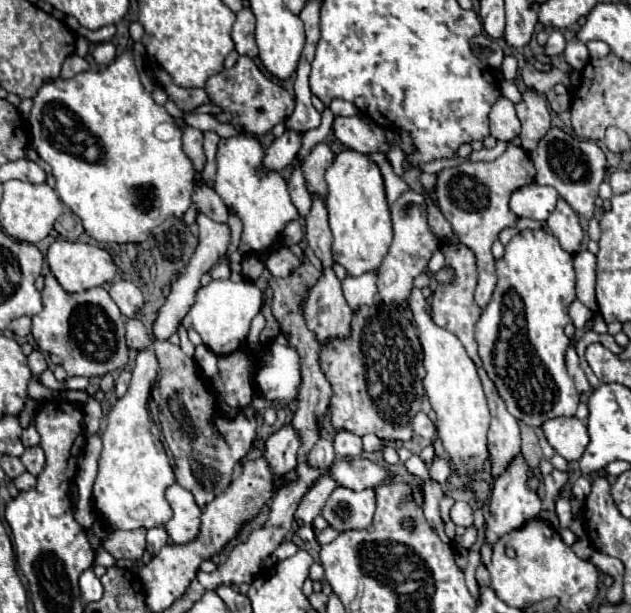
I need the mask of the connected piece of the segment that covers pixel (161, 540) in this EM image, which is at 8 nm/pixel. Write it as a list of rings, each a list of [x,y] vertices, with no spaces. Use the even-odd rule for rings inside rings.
[[[162,526],[150,528],[146,540],[148,540],[148,552],[154,556],[154,554],[168,542],[168,532],[166,532]]]

